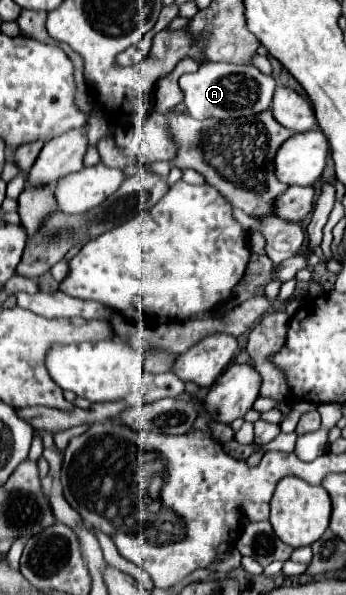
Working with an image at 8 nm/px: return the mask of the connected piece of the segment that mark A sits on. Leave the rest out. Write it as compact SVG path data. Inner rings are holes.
M205 63L197 73L181 75L179 85L185 93L185 105L193 119L229 119L229 117L249 117L263 113L271 105L275 91L275 79L263 75L253 65L235 63Z

